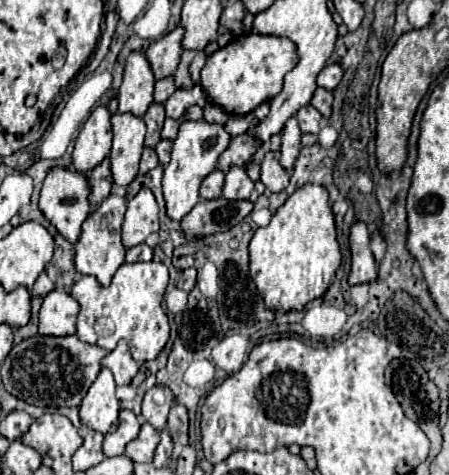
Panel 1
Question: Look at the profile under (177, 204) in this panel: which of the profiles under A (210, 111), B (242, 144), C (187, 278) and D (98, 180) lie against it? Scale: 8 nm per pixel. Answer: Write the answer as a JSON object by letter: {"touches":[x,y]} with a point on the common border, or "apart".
{"A":{"touches":[212,123]},"B":{"touches":[221,153]},"C":"apart","D":"apart"}

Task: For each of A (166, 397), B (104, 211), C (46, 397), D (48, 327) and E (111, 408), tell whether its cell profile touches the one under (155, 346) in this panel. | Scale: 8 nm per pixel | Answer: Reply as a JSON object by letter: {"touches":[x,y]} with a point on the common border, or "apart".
{"A":"apart","B":{"touches":[97,279]},"C":{"touches":[91,344]},"D":{"touches":[78,311]},"E":"apart"}

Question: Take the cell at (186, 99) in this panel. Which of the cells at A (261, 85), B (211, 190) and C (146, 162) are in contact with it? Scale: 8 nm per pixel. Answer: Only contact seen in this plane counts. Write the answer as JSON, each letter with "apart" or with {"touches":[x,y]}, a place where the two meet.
{"A":{"touches":[205,92]},"B":"apart","C":"apart"}

